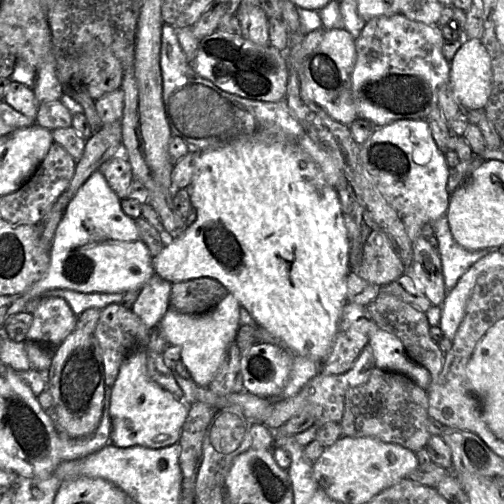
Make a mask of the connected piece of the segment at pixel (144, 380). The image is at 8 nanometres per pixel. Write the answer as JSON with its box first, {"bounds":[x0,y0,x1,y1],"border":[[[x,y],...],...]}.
{"bounds":[111,348,188,448],"border":[[[145,348],[133,350],[123,361],[112,387],[111,439],[115,446],[160,448],[180,440],[188,416],[188,405],[150,379],[147,373],[148,351]]]}

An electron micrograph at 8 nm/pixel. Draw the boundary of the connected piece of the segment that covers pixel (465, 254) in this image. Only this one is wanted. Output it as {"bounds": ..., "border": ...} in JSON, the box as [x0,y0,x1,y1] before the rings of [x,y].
{"bounds":[433,215,495,292],"border":[[[443,215],[433,226],[438,240],[439,256],[441,259],[442,273],[446,292],[452,290],[458,283],[461,276],[479,259],[484,257],[489,251],[495,249],[482,249],[469,251],[461,247],[453,238],[448,219]]]}

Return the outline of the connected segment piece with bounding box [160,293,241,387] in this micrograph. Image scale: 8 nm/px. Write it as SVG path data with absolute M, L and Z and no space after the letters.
M228 293L215 308L204 314L185 314L169 304L160 326L168 344L179 347L181 358L198 385L209 387L229 346L236 341L241 326L240 308L240 303L231 293Z

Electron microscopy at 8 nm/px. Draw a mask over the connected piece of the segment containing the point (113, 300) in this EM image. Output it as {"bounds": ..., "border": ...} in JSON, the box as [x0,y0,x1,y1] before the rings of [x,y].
{"bounds":[24,289,124,316],"border":[[[54,289],[44,292],[39,298],[27,303],[24,311],[32,314],[41,299],[48,297],[63,298],[76,316],[89,308],[103,309],[110,304],[123,304],[124,293],[82,293],[66,289]]]}

